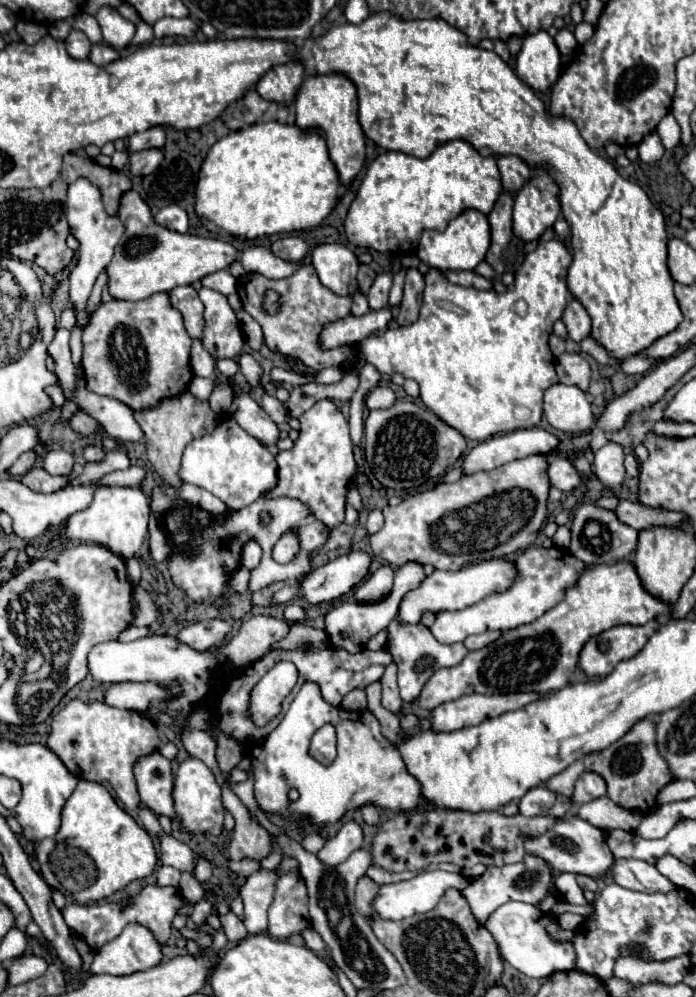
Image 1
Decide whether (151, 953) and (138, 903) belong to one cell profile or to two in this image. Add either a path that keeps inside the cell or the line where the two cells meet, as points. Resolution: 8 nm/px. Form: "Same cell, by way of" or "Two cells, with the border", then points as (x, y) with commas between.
Two cells, with the border (95, 953), (103, 948), (107, 942), (119, 936), (125, 929), (125, 926), (132, 923), (139, 923), (150, 928), (164, 947)

